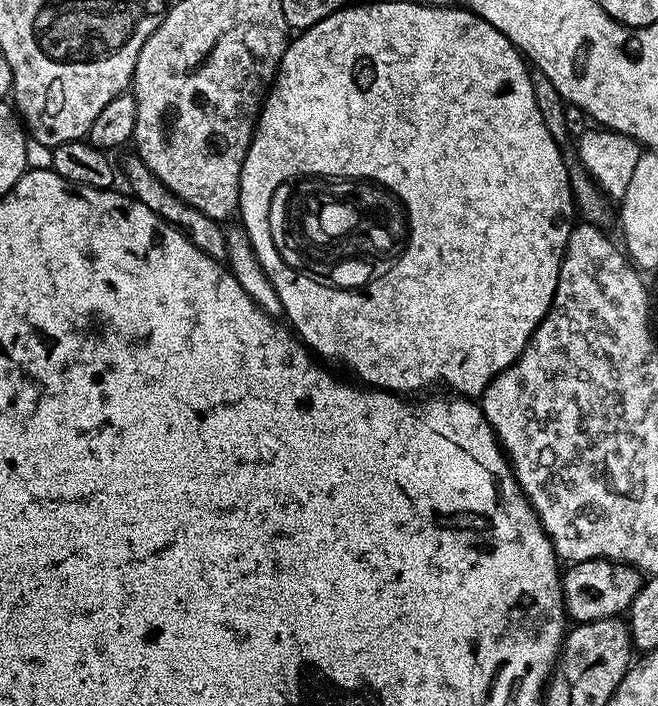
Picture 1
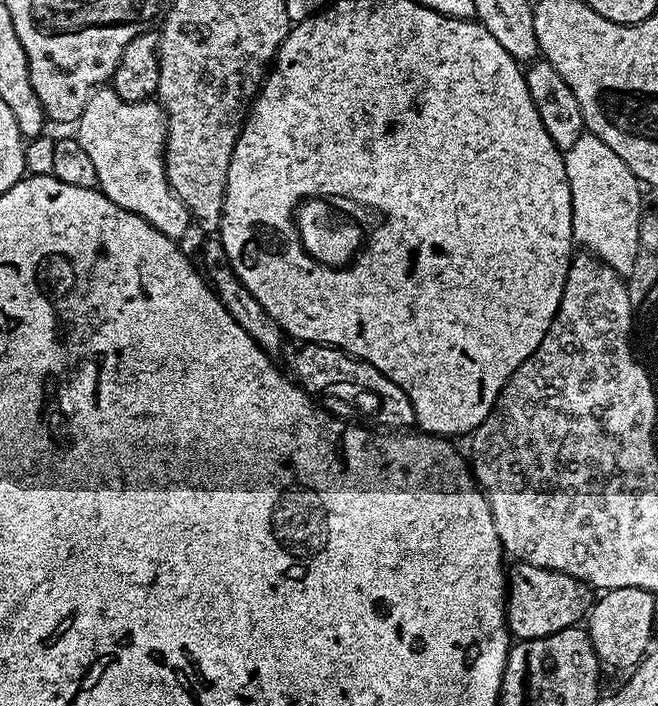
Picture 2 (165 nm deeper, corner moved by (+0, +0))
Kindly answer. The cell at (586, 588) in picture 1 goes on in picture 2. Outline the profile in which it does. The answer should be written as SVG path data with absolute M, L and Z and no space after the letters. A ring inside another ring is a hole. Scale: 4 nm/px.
M516 562L507 569L506 575L508 578L507 625L509 633L517 641L542 639L555 632L575 628L587 617L588 610L592 606L593 589L570 574Z

